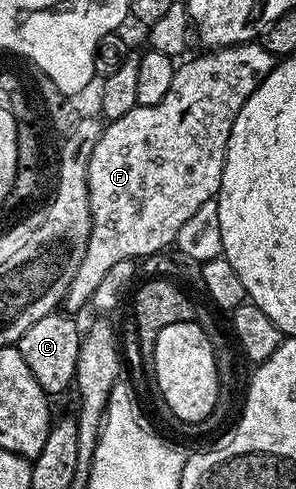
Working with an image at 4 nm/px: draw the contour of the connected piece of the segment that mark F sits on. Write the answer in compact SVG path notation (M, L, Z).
M253 42L250 44L235 44L229 48L218 48L205 51L204 56L196 56L193 60L181 63L174 74L174 82L170 82L170 90L154 106L138 106L130 110L130 114L122 114L122 118L107 121L103 125L98 142L90 154L90 166L88 167L88 193L90 194L90 210L92 211L92 229L88 239L88 249L82 258L82 264L78 266L78 274L74 274L74 280L70 282L68 293L64 295L62 304L69 313L76 314L83 304L87 305L91 301L94 290L98 290L98 282L102 282L102 277L108 273L113 266L123 260L139 261L140 256L152 256L155 252L160 252L163 248L171 249L176 243L178 230L182 230L182 225L201 208L205 202L217 199L220 195L220 183L222 182L222 170L224 169L224 159L228 153L228 143L230 142L230 130L234 126L234 118L238 118L238 110L246 106L246 98L258 90L258 86L277 66L277 57L270 54L270 50L264 48L263 43Z

